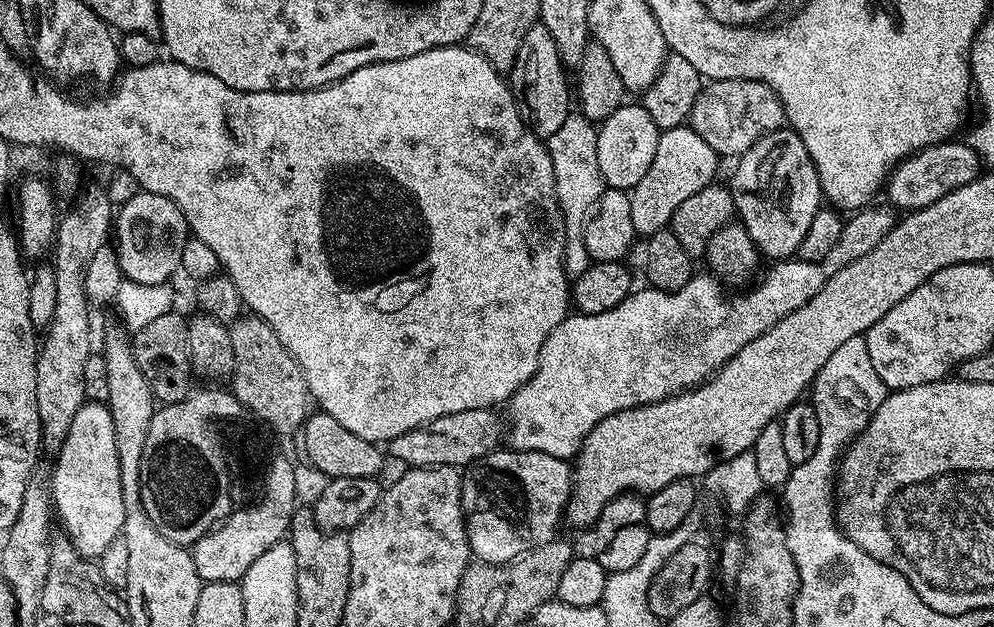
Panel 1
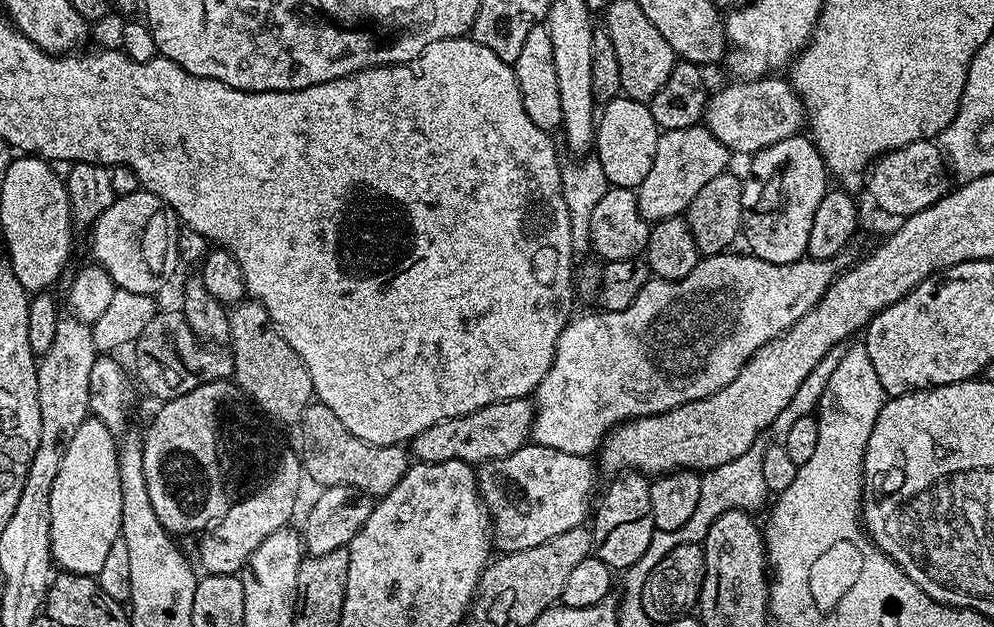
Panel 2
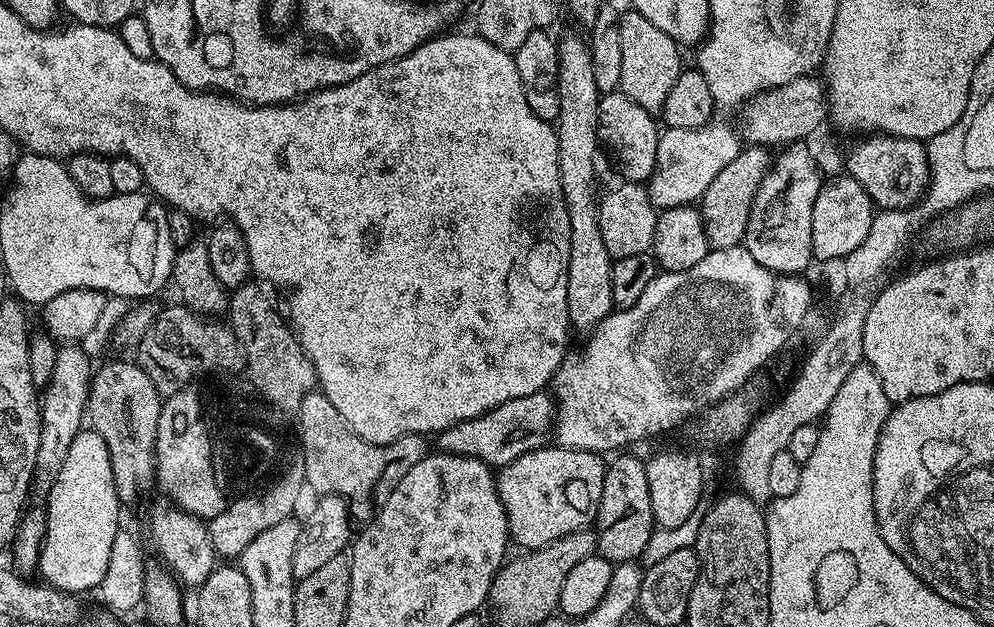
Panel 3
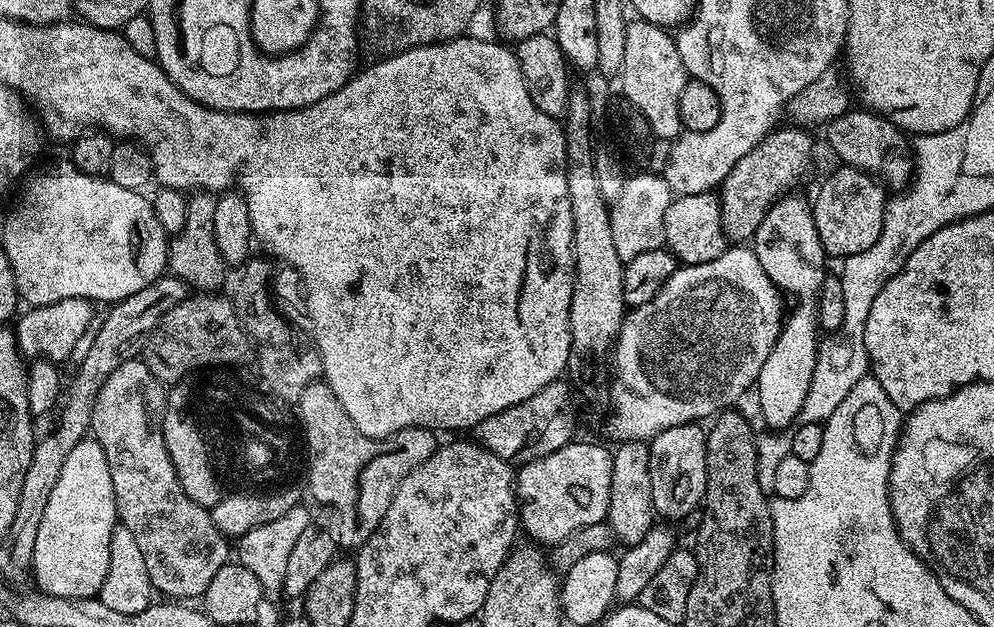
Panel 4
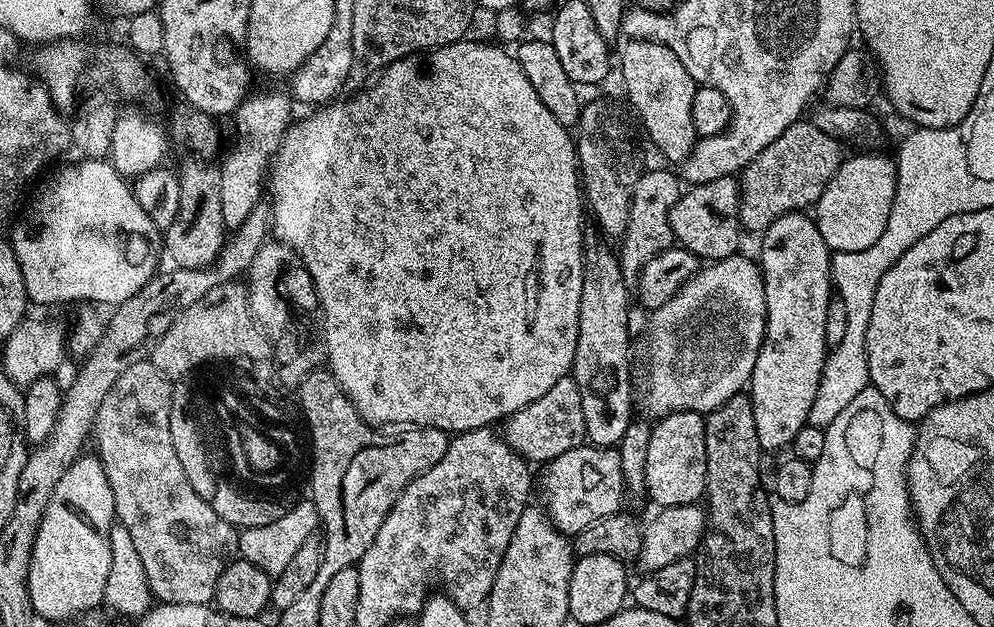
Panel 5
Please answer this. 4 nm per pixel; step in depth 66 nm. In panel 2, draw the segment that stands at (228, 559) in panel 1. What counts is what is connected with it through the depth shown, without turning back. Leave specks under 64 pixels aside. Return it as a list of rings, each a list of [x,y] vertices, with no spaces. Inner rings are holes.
[[[293,451],[282,461],[282,467],[267,491],[261,492],[256,499],[242,502],[236,500],[229,503],[226,514],[211,528],[199,537],[200,564],[207,575],[237,575],[248,563],[250,554],[274,534],[274,530],[282,530],[293,523],[292,515],[296,512],[296,503],[300,500],[300,483],[305,483],[304,465],[297,453]]]

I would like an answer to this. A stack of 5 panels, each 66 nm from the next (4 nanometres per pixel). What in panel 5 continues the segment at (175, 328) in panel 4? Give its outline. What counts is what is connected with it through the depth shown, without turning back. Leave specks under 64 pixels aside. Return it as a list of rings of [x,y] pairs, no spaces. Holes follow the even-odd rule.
[[[240,282],[214,286],[214,290],[198,298],[194,306],[186,306],[186,310],[182,310],[182,314],[170,322],[170,330],[158,338],[150,353],[153,366],[169,378],[182,377],[202,364],[267,361],[269,356],[268,337],[253,320],[248,306],[248,289]]]

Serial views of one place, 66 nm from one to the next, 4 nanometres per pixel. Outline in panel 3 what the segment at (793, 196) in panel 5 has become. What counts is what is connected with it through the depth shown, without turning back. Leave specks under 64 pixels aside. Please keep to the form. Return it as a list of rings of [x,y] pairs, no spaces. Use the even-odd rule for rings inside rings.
[[[745,147],[734,158],[734,162],[730,162],[730,166],[726,166],[722,174],[718,174],[714,182],[710,182],[710,186],[706,186],[704,195],[698,201],[698,207],[709,249],[735,248],[743,241],[754,194],[771,168],[773,159],[773,153],[767,147]]]

